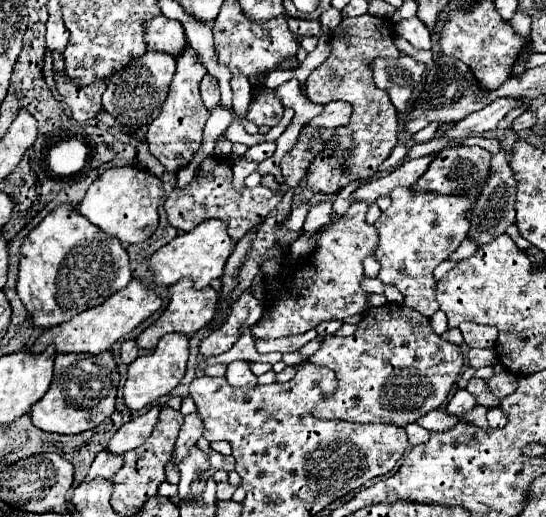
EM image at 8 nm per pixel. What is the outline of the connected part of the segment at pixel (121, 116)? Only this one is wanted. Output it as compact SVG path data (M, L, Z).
M149 50L143 58L131 60L125 66L125 70L109 78L107 90L103 92L103 108L109 114L113 114L119 124L135 128L137 134L145 138L147 126L153 122L153 118L157 118L161 104L167 98L173 74L175 74L175 56Z

